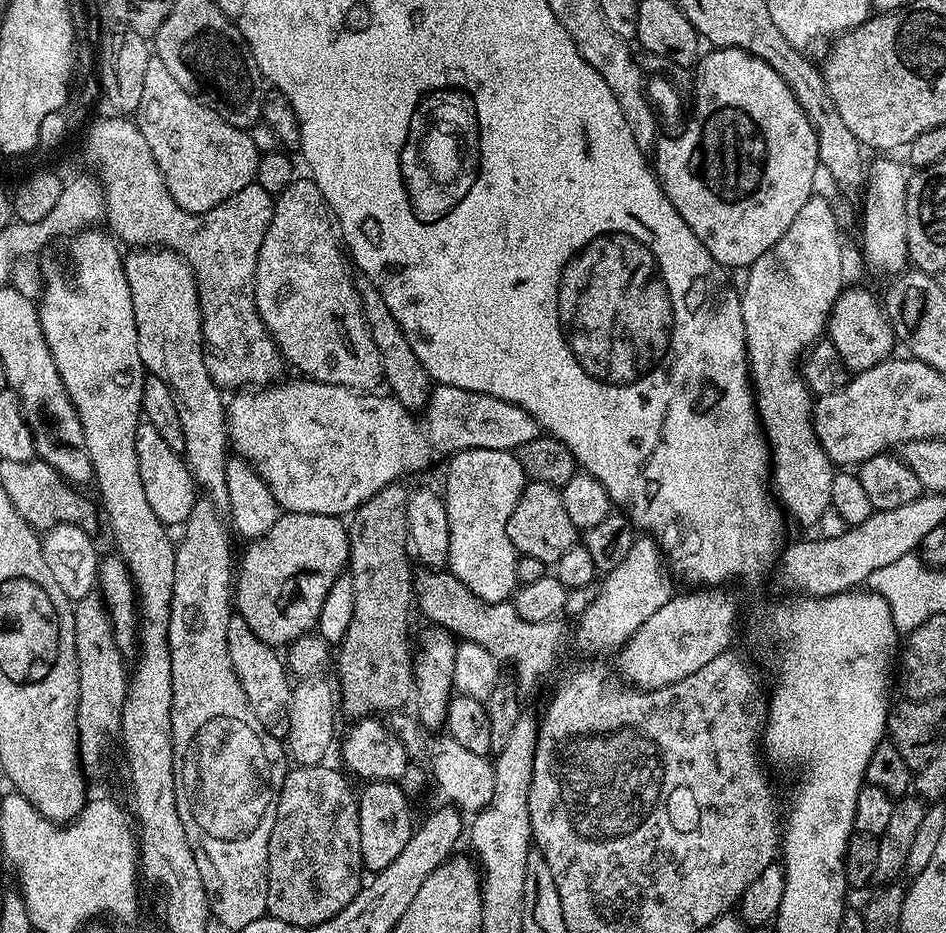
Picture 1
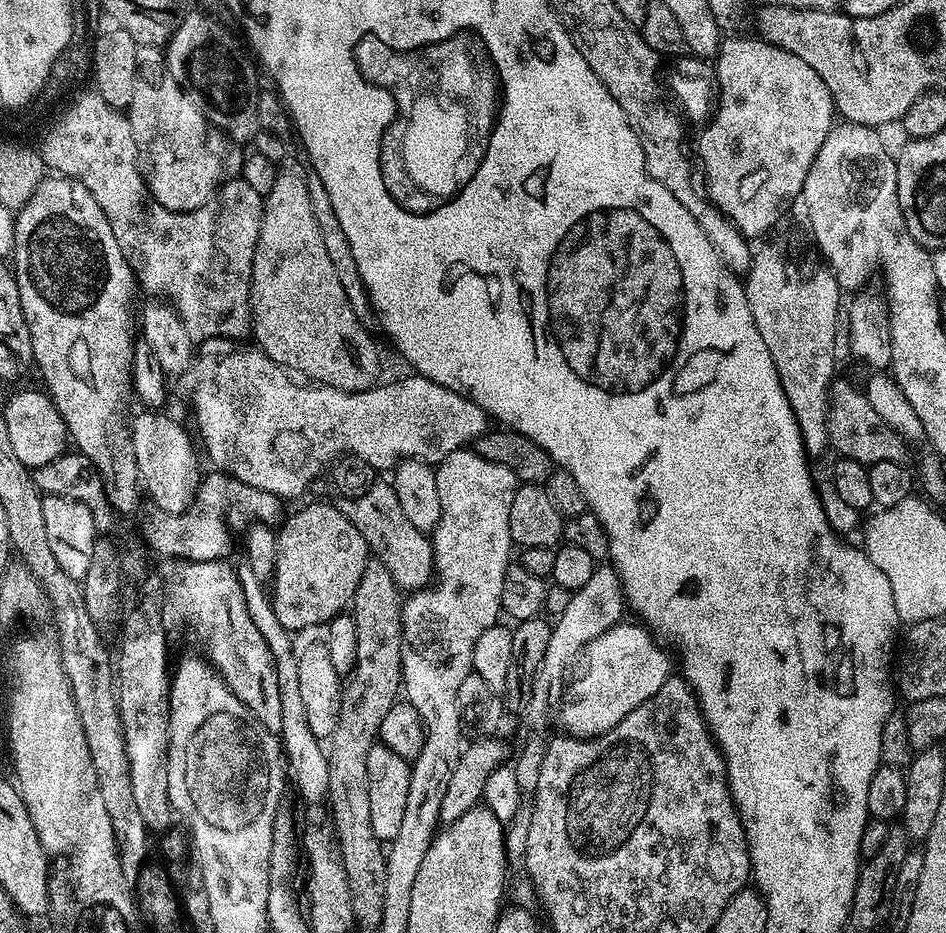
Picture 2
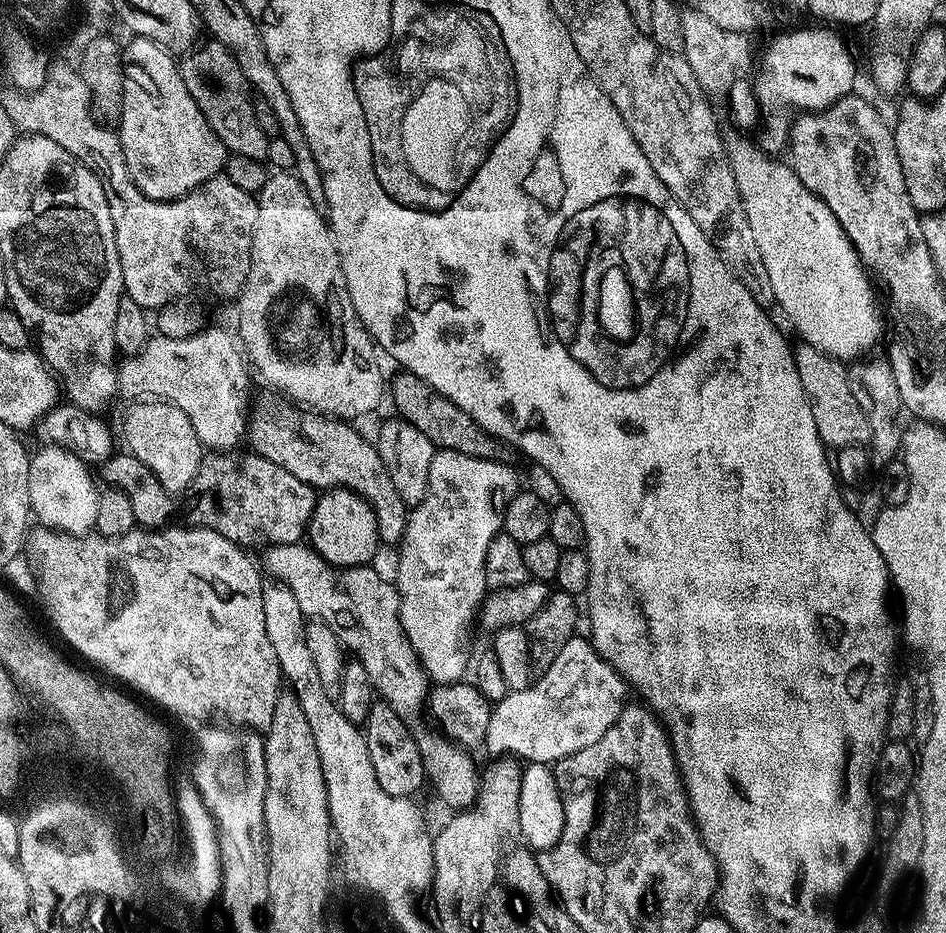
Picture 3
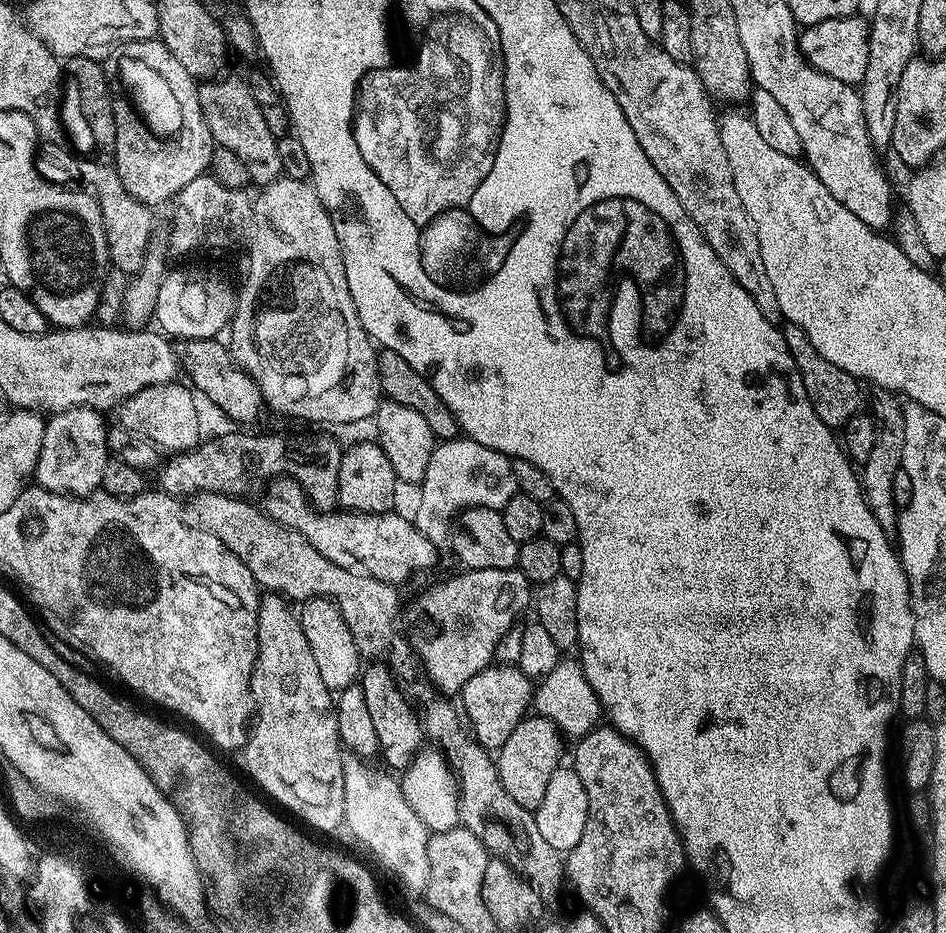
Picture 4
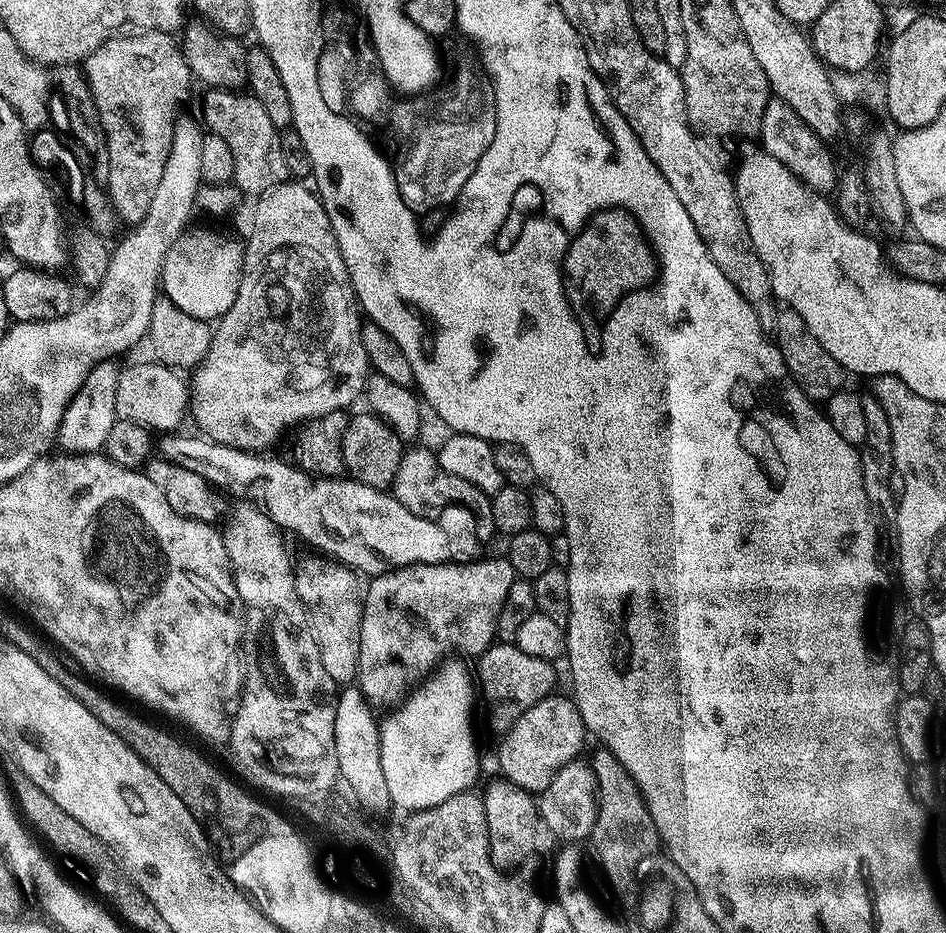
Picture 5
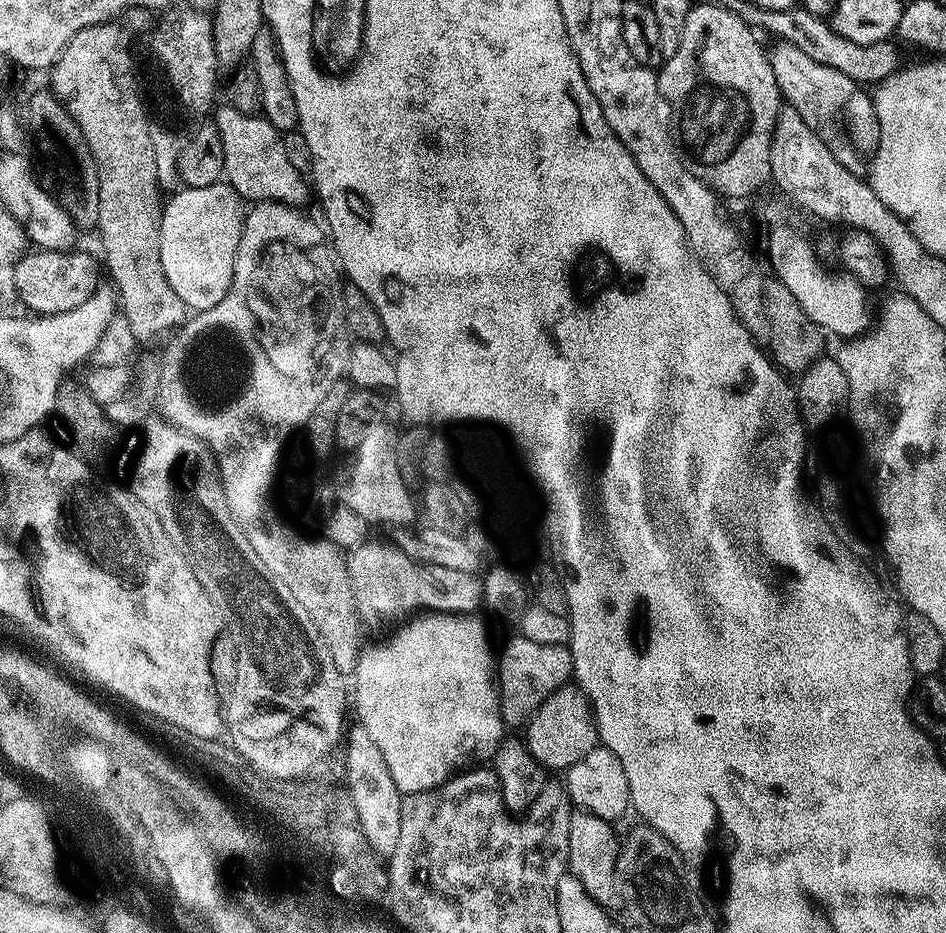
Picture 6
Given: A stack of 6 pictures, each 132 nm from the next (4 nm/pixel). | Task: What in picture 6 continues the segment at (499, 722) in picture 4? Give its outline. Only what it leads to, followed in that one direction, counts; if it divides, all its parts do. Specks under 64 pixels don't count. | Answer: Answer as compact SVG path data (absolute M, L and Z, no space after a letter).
M519 634L498 652L498 695L500 697L500 717L505 725L527 725L532 715L563 684L573 679L571 647L555 644L542 646L542 642L530 642L530 638Z

